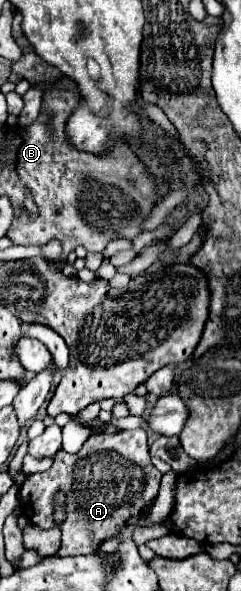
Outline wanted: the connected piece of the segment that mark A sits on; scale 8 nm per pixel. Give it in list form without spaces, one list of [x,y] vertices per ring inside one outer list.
[[[133,429],[133,431],[121,431],[117,435],[103,435],[103,433],[93,433],[83,449],[75,455],[69,455],[67,451],[59,451],[57,457],[53,459],[53,465],[49,471],[29,475],[21,489],[19,489],[19,507],[29,519],[29,523],[41,527],[41,529],[51,529],[53,523],[53,495],[57,491],[67,493],[67,519],[61,525],[63,531],[63,543],[59,549],[59,555],[91,555],[93,549],[97,547],[99,541],[105,541],[113,537],[125,521],[137,521],[139,513],[145,509],[145,505],[157,497],[159,493],[159,483],[161,483],[161,473],[155,469],[155,465],[149,459],[149,449],[147,449],[147,433],[143,429]]]

